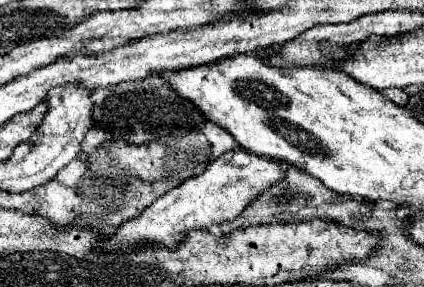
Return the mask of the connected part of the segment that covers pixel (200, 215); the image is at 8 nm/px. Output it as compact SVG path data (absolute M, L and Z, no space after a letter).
M236 147L218 159L212 159L208 167L172 191L164 193L150 205L140 217L126 221L108 241L104 241L106 251L134 251L142 249L142 243L164 243L170 249L176 247L178 241L184 239L186 231L192 229L208 229L210 225L236 219L264 189L282 181L286 169L282 161L260 157L248 153L242 147Z

